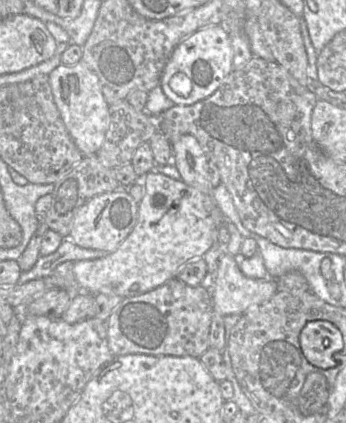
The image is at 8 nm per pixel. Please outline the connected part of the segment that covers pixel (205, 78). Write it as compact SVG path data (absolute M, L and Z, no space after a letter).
M221 25L199 29L178 44L163 70L160 87L176 105L191 105L211 96L234 69L229 34Z

